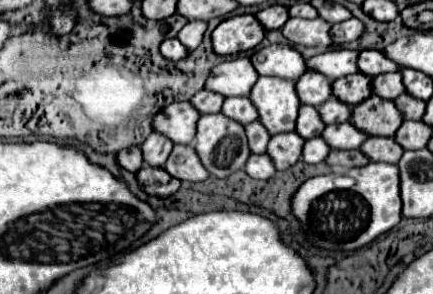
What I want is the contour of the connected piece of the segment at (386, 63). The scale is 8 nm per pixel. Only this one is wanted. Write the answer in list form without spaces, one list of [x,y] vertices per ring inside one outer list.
[[[368,49],[368,51],[360,51],[360,55],[358,55],[358,71],[368,77],[376,77],[382,73],[396,71],[396,67],[380,51]]]

